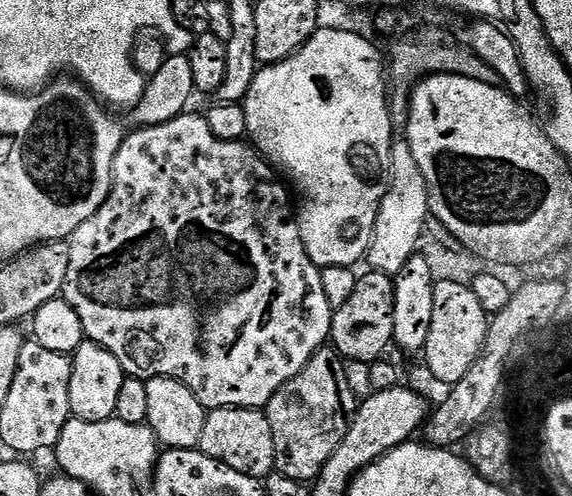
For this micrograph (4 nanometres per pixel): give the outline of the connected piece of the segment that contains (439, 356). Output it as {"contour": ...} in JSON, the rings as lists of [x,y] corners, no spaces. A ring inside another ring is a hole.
{"contour":[[[435,282],[434,311],[432,312],[432,332],[428,335],[428,344],[424,351],[426,366],[430,374],[438,382],[453,384],[464,380],[472,368],[474,361],[481,356],[486,343],[486,334],[490,331],[490,322],[484,308],[480,308],[480,300],[476,300],[476,292],[464,282]]]}

